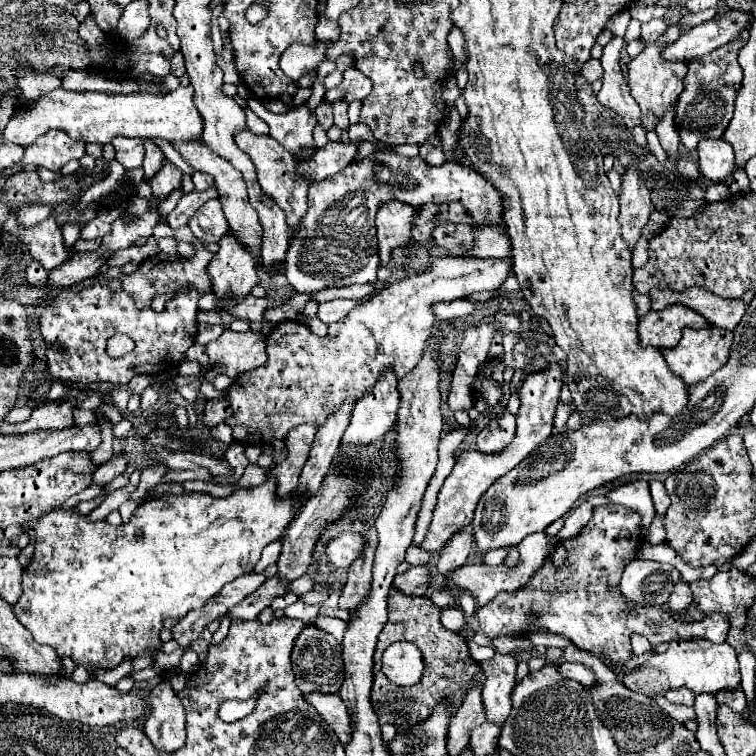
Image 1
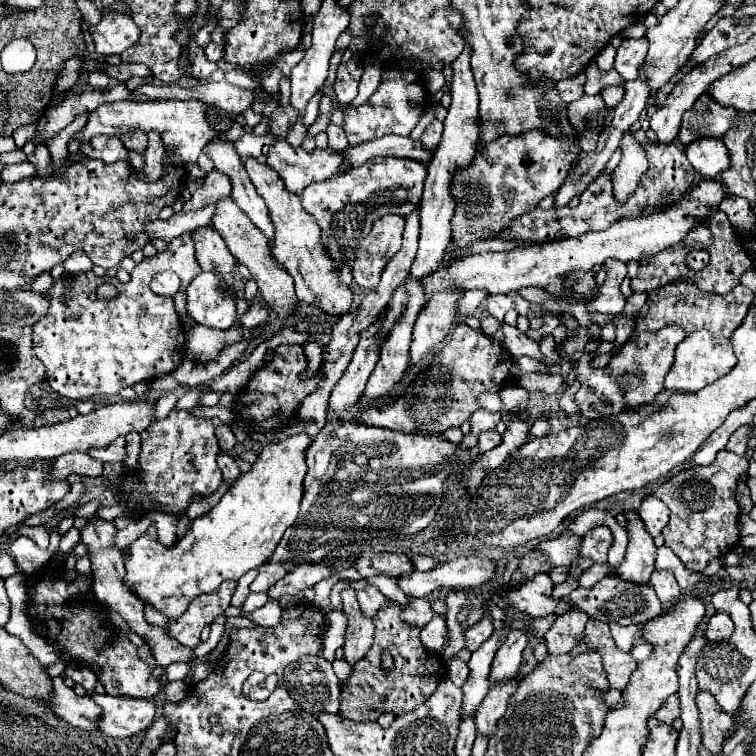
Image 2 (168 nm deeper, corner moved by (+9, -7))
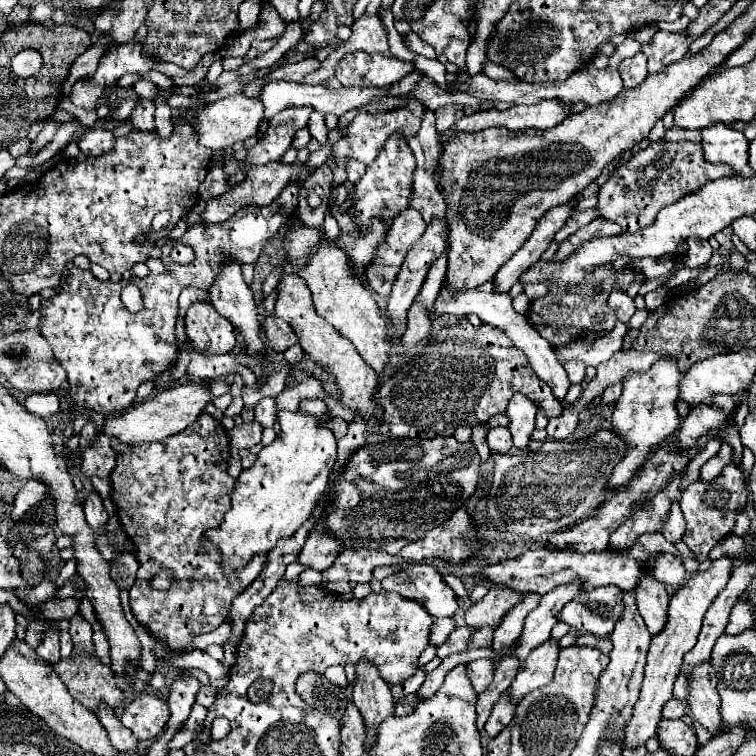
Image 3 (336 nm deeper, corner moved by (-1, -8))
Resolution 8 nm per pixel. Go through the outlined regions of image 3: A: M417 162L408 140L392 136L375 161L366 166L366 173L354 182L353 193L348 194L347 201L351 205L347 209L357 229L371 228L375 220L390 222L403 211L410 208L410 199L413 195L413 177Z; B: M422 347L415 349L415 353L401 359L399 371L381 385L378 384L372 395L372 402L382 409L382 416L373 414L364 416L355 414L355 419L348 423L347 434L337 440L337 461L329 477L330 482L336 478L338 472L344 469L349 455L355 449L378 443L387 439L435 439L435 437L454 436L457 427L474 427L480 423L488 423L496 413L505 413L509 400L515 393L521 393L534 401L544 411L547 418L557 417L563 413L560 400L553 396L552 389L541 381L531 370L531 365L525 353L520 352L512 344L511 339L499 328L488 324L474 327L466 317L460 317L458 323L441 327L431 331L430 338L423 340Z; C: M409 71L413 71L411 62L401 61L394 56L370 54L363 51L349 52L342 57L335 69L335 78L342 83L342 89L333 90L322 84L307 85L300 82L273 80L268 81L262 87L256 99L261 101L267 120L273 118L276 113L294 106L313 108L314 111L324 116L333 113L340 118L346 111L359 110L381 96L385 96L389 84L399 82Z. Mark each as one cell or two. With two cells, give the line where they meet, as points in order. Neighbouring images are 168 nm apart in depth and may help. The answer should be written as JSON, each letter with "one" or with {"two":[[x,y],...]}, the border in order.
{"A":"one","B":"one","C":{"two":[[343,87],[365,87],[387,87]]}}

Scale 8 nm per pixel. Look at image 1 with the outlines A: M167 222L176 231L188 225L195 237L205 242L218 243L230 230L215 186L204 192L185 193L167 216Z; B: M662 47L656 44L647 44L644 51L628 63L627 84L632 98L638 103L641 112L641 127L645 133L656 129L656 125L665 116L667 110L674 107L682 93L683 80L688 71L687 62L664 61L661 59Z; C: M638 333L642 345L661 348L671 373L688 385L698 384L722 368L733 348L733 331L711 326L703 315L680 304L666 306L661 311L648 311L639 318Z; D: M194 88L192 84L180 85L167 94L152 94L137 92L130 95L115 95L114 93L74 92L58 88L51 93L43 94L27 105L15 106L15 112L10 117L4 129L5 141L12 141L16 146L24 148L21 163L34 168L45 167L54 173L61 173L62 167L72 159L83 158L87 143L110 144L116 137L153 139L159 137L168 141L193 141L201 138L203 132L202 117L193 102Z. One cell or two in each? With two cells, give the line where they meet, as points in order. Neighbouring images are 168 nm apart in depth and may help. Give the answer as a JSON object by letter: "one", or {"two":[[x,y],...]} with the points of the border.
{"A":{"two":[[218,198],[208,199],[187,221],[188,224]]},"B":"one","C":{"two":[[710,326],[696,329],[686,326],[680,332],[674,345],[661,348]]},"D":{"two":[[85,144],[80,139],[72,139],[63,130],[50,129],[24,148]]}}

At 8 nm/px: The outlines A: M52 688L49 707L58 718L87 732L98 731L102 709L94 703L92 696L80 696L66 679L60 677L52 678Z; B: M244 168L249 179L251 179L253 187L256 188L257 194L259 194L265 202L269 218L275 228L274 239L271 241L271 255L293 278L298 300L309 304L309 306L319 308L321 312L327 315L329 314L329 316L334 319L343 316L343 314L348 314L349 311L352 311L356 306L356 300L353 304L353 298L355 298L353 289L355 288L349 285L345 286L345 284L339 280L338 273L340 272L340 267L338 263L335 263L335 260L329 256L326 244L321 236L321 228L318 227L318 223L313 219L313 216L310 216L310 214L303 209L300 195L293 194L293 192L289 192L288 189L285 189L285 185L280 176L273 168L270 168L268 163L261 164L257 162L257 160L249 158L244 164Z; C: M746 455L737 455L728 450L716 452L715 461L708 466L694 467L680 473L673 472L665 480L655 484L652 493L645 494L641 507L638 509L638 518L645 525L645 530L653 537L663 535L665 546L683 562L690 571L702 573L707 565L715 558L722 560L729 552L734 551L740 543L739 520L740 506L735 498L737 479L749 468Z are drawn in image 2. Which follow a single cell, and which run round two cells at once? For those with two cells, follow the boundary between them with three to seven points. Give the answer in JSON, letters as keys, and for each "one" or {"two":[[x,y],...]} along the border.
{"A":"one","B":"one","C":{"two":[[651,493],[669,511],[669,518],[662,528],[662,533]]}}

